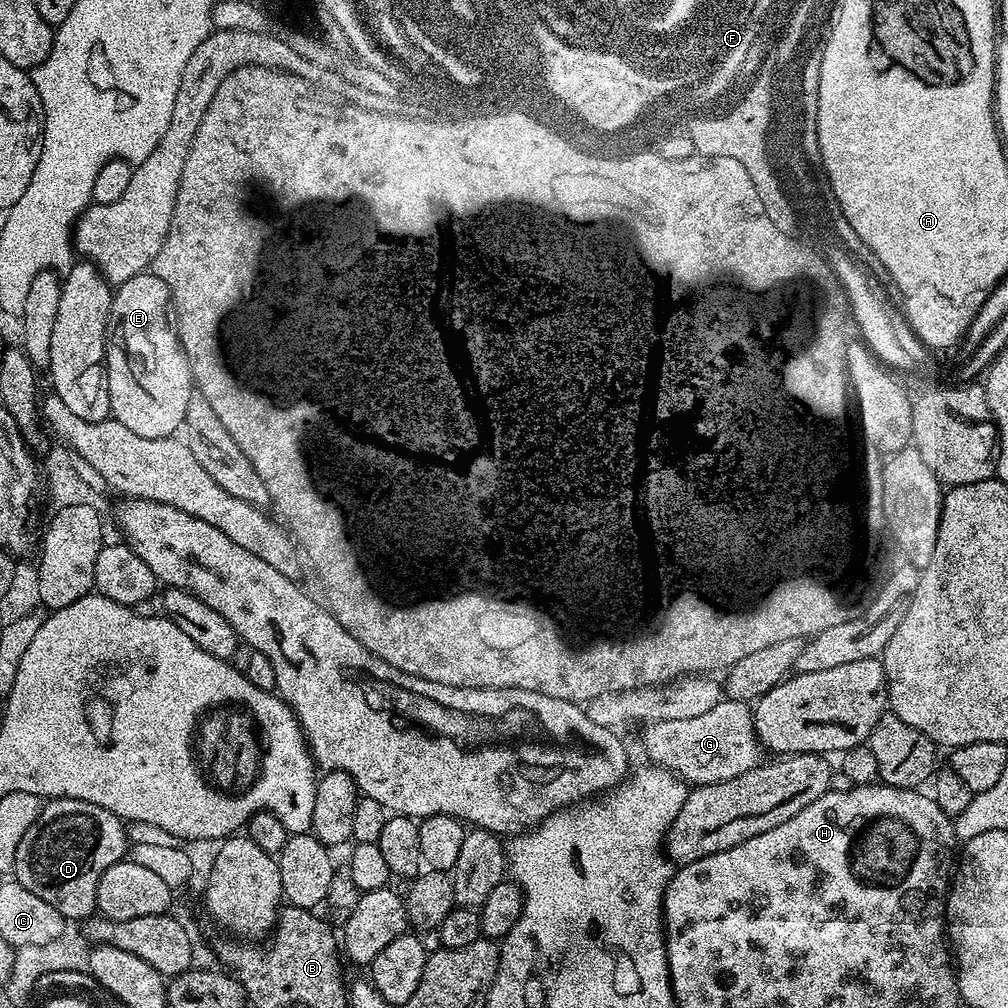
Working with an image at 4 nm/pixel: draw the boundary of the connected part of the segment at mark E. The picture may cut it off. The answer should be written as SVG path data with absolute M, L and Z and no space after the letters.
M151 270L139 272L134 278L115 285L112 293L110 331L106 341L106 371L111 419L134 430L138 438L172 438L181 431L186 418L186 406L190 406L194 395L192 367L174 323L172 291L168 289L166 282L162 282L162 278L158 278Z

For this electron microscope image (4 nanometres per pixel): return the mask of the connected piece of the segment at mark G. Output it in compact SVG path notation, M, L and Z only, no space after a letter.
M721 698L706 714L695 718L645 723L644 752L657 768L667 768L692 786L717 784L746 774L762 763L754 712L747 703Z

